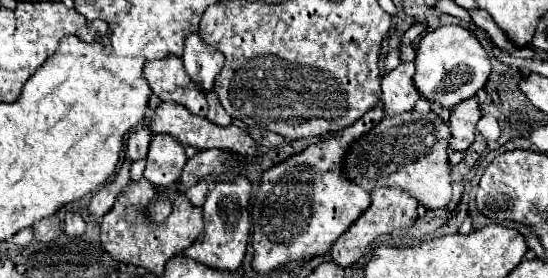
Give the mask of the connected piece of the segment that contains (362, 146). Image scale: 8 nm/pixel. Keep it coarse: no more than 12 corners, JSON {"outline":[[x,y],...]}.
{"outline":[[384,117],[342,175],[402,189],[426,209],[452,197],[448,123]]}

